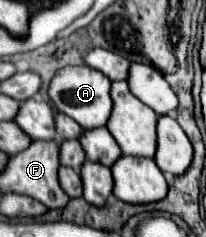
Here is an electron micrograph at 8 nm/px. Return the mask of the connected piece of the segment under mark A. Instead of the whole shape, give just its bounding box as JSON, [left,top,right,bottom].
[49,65,113,129]

